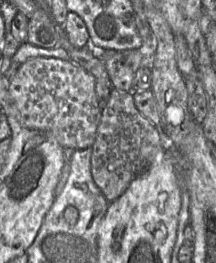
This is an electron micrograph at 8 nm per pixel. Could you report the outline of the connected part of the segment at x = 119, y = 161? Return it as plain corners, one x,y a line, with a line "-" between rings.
111,89
91,147
92,178
107,201
119,198
131,181
148,169
159,153
166,153
161,132
139,112
131,92

